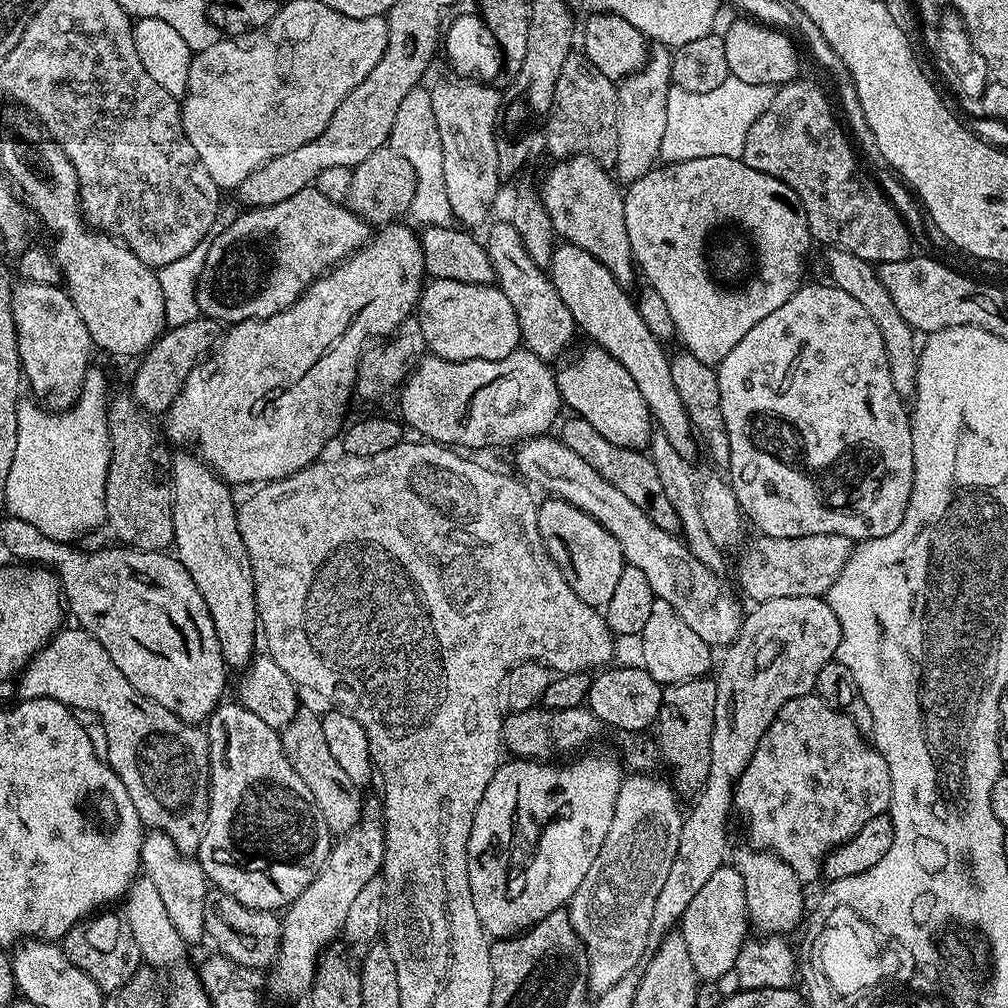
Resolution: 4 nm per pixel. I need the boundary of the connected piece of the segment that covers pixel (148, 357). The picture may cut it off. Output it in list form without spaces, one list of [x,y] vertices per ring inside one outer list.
[[[203,314],[197,316],[194,322],[185,322],[183,326],[174,326],[161,332],[147,352],[139,357],[137,364],[140,365],[132,376],[132,399],[149,414],[167,413],[174,398],[178,398],[190,370],[194,370],[194,366],[216,347],[221,335],[221,321]]]

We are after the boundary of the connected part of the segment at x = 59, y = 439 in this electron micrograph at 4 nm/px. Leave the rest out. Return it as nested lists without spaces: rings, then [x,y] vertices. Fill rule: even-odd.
[[[89,367],[84,376],[84,387],[71,408],[57,414],[45,410],[39,403],[21,403],[18,414],[18,446],[14,446],[14,462],[6,478],[6,490],[2,500],[8,507],[8,516],[17,516],[22,522],[30,522],[51,540],[72,542],[75,536],[88,532],[105,523],[104,499],[106,478],[110,470],[110,430],[108,429],[108,380],[96,369]]]

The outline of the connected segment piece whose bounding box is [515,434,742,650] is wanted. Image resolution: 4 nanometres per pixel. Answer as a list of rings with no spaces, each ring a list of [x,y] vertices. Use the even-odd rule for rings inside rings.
[[[555,435],[531,436],[516,450],[515,471],[529,485],[537,489],[540,487],[548,492],[544,494],[549,497],[573,504],[610,530],[610,534],[618,538],[618,546],[622,546],[626,563],[638,566],[638,570],[642,570],[643,576],[650,581],[653,597],[670,602],[678,618],[682,618],[682,622],[686,622],[686,626],[690,626],[690,630],[694,630],[702,642],[720,650],[736,639],[740,633],[742,611],[736,605],[735,598],[720,585],[716,577],[719,575],[713,569],[690,554],[687,544],[679,535],[654,526],[652,519],[638,510],[638,506],[634,506],[626,494],[610,486],[610,482],[606,482],[584,458],[578,458],[578,454],[574,454],[574,450],[570,450],[570,446],[566,446]]]

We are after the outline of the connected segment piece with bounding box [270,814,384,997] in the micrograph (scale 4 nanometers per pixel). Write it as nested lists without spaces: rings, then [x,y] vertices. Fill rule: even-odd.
[[[364,814],[354,830],[343,833],[333,843],[314,882],[310,882],[310,886],[306,886],[283,913],[280,952],[270,968],[270,988],[284,996],[307,997],[311,993],[322,953],[335,941],[332,940],[335,936],[343,933],[346,914],[350,914],[354,897],[366,887],[370,878],[381,875],[383,867],[384,821],[379,815]]]

